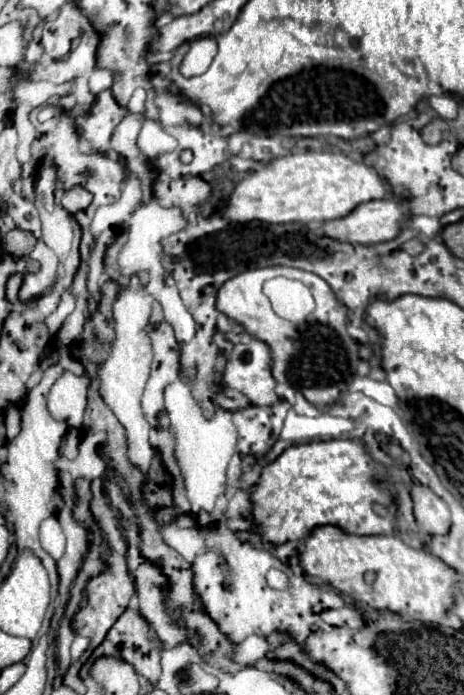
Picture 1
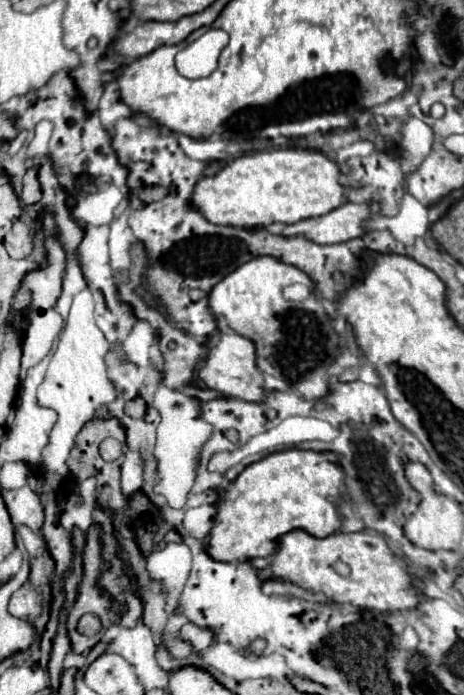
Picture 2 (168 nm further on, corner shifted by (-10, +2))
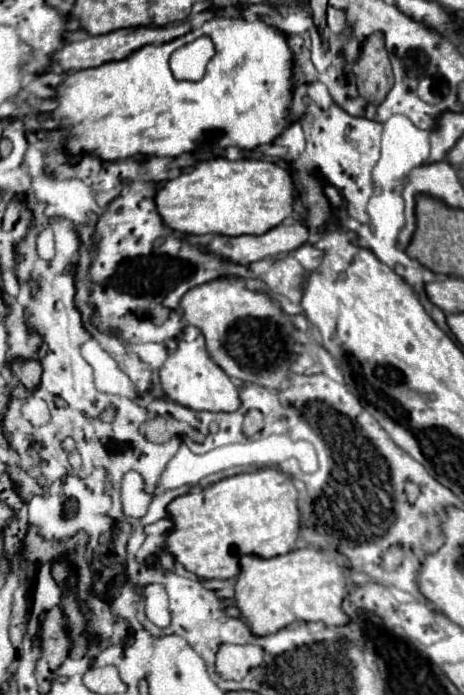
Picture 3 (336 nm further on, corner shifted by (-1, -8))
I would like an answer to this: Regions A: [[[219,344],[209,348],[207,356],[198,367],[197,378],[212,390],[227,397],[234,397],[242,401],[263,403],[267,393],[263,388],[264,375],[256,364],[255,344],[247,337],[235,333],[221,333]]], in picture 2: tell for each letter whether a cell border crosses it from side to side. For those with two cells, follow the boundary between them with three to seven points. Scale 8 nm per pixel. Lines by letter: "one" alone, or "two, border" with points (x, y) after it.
A: one

